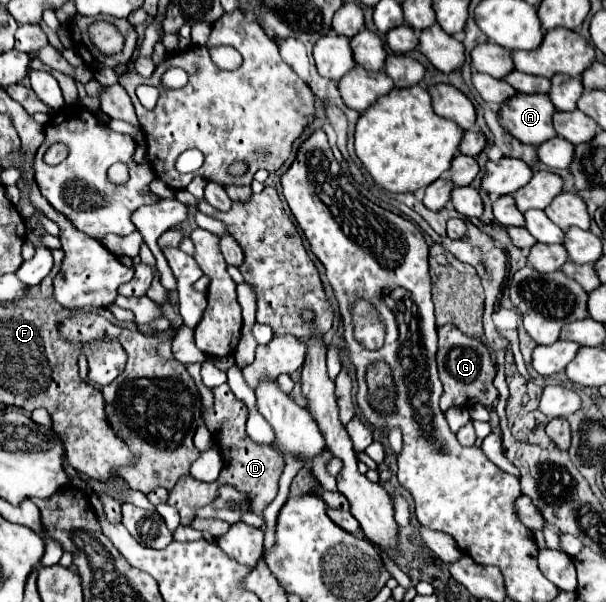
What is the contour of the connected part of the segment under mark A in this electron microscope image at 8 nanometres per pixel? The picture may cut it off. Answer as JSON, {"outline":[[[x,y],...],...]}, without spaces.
{"outline":[[[518,93],[500,109],[502,127],[522,143],[542,145],[556,137],[552,115],[554,103],[548,95],[522,95]]]}

